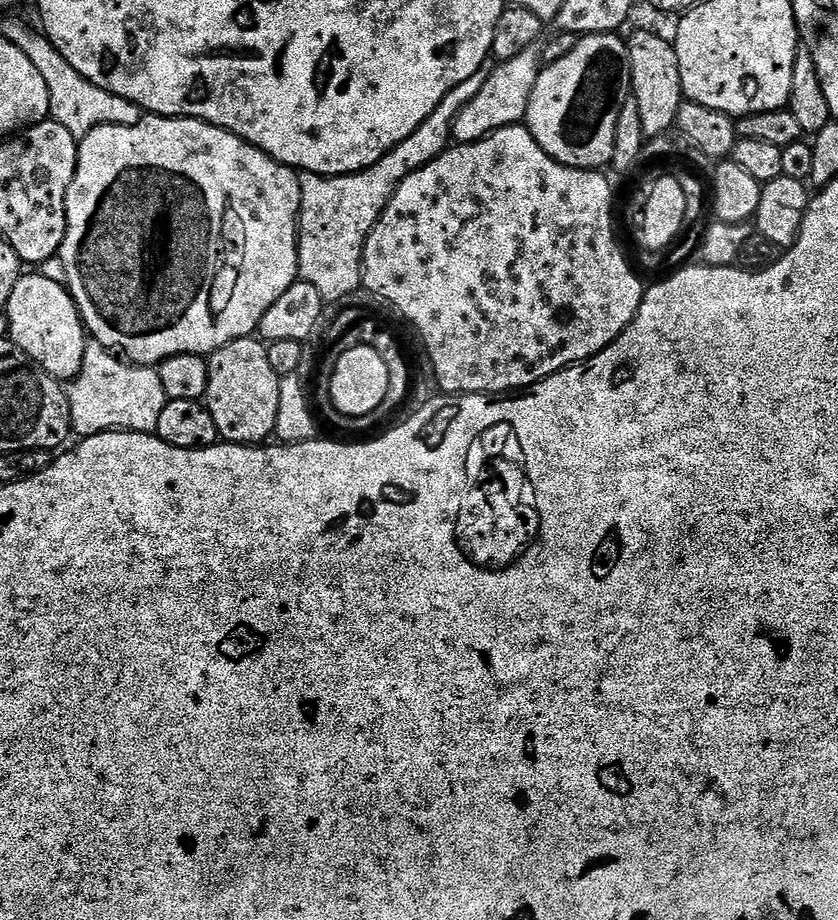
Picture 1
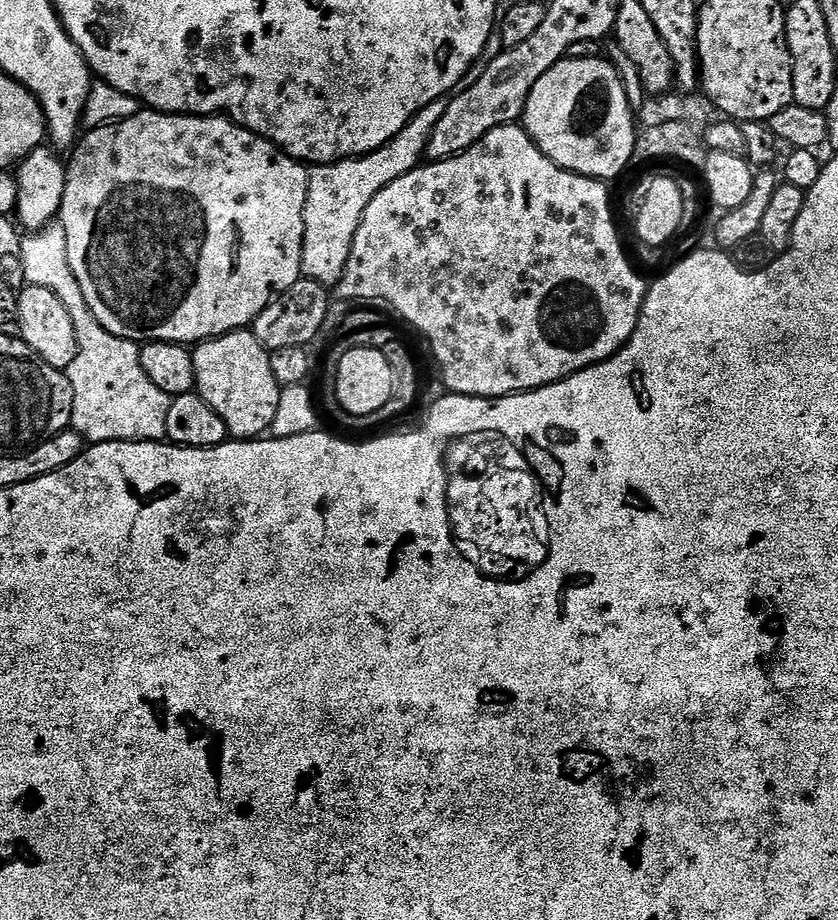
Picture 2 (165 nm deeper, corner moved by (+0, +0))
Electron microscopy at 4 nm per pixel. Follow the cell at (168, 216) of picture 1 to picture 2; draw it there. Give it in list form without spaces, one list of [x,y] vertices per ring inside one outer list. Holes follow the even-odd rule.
[[[141,110],[134,117],[85,131],[79,143],[71,149],[70,155],[72,161],[69,159],[66,164],[68,177],[58,222],[66,230],[70,270],[74,270],[74,278],[78,278],[82,298],[86,298],[86,306],[90,306],[94,318],[98,318],[98,322],[110,334],[137,342],[157,340],[195,346],[216,336],[224,336],[227,332],[247,329],[271,300],[301,280],[309,169],[293,156],[287,156],[276,144],[246,130],[227,116],[190,116]]]

